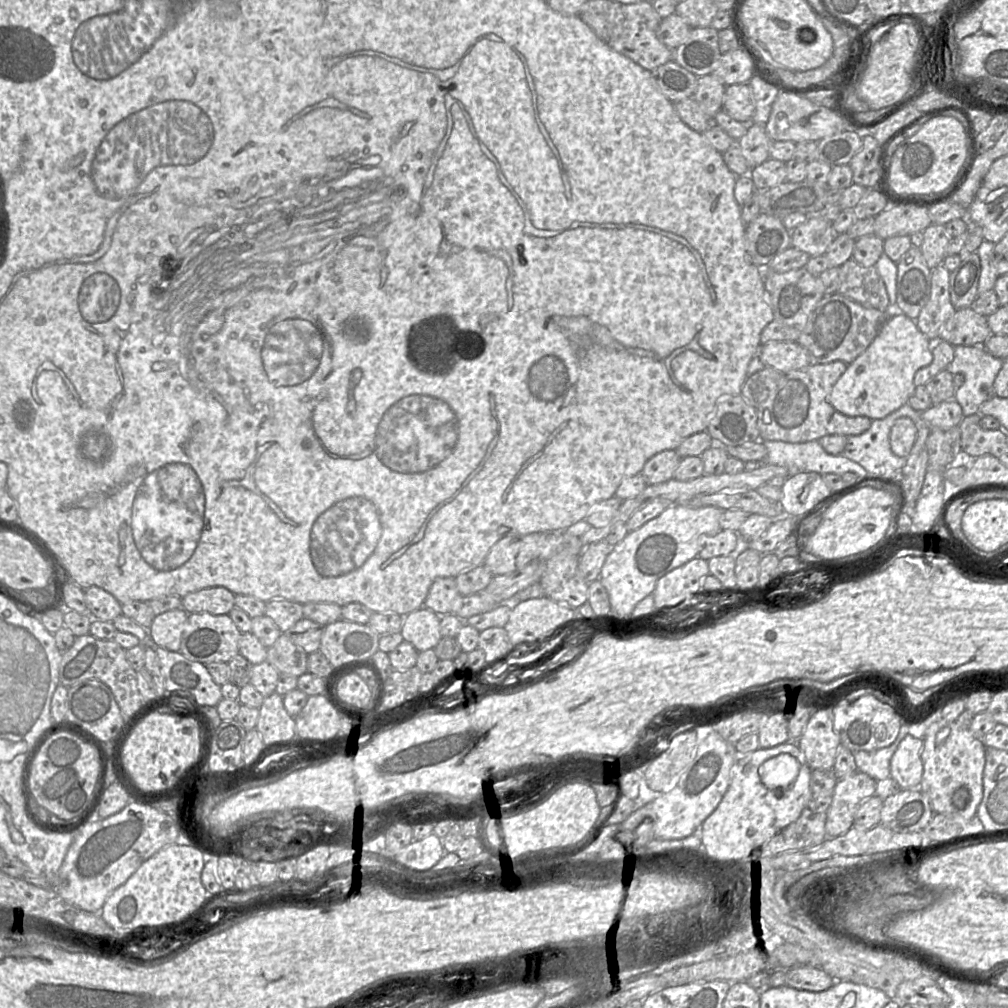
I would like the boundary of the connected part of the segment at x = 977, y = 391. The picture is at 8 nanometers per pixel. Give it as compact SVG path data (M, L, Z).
M954 346L954 358L946 370L964 376L964 383L954 393L963 417L979 414L980 407L994 396L994 381L1002 361L983 346Z

